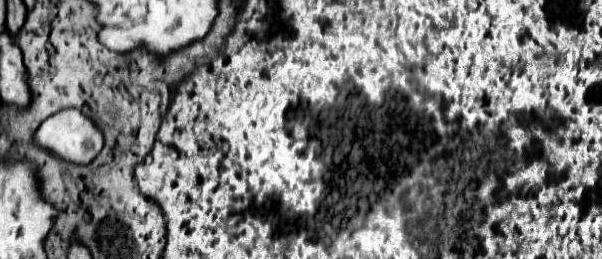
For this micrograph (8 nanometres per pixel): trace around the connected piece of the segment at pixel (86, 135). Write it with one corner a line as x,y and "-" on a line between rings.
66,108
66,110
52,114
46,122
40,124
38,132
34,134
34,140
36,140
38,146
48,148
58,158
70,160
74,164
88,164
88,160
94,160
104,146
104,136
102,136
100,128
76,108

